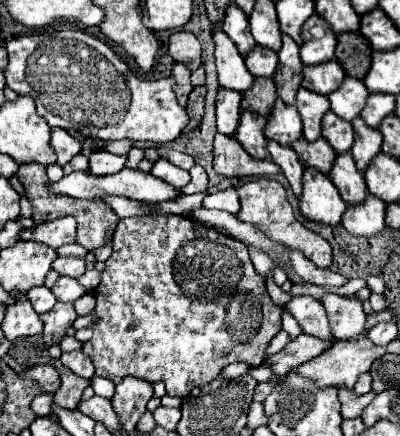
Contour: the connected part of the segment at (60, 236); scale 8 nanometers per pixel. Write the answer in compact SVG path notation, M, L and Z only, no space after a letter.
M64 216L54 222L32 226L28 230L20 232L20 240L42 242L56 250L56 248L60 248L64 244L72 244L76 240L76 220L72 216Z

